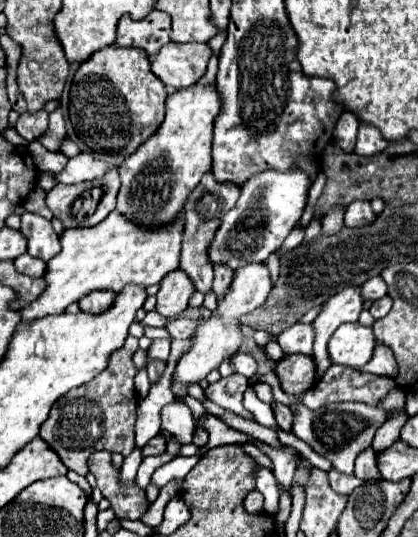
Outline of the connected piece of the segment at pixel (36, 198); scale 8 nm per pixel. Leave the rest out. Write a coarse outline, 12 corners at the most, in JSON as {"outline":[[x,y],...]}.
{"outline":[[36,188],[24,202],[26,212],[40,214],[52,220],[46,208],[46,192]]}

